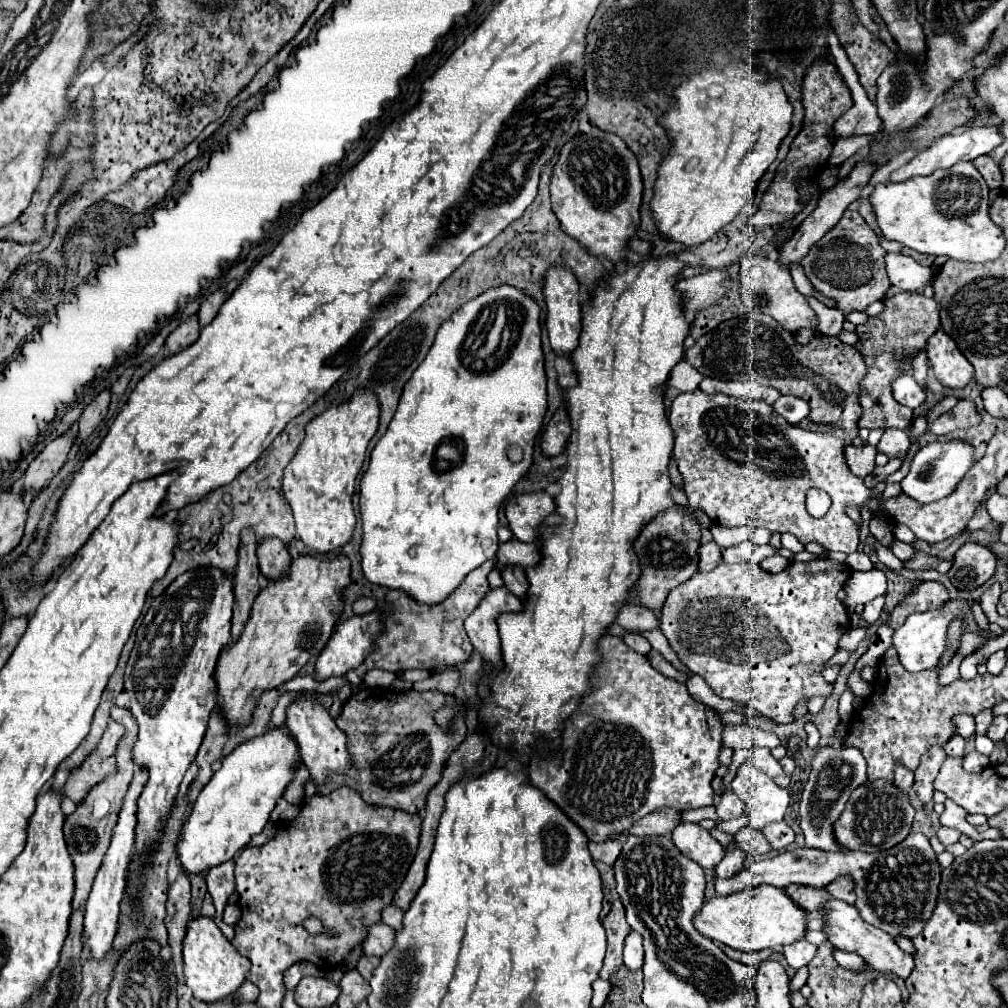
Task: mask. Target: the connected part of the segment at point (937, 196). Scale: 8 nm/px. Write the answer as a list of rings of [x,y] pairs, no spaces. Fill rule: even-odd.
[[[961,162],[949,170],[935,170],[929,176],[875,184],[869,202],[873,204],[881,234],[887,240],[897,240],[921,254],[949,256],[967,262],[989,262],[999,258],[1005,238],[999,226],[989,218],[987,198],[989,188],[981,172],[971,162]]]

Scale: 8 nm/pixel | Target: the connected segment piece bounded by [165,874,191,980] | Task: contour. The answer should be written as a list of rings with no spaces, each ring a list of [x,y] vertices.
[[[179,874],[179,878],[171,884],[169,888],[169,898],[167,898],[167,916],[165,916],[165,926],[167,926],[167,942],[173,950],[173,964],[175,964],[175,974],[181,980],[183,976],[183,958],[181,958],[181,944],[185,938],[185,924],[189,918],[189,878],[183,878],[183,874]]]

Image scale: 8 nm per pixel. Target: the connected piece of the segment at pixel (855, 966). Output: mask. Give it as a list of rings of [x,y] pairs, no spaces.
[[[833,950],[833,956],[837,960],[837,964],[841,964],[847,970],[865,970],[863,958],[859,958],[859,954],[855,952],[843,952],[843,950]]]

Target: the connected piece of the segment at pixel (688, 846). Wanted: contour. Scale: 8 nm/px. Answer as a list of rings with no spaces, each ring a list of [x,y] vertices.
[[[683,822],[675,826],[671,840],[683,852],[683,856],[695,860],[701,868],[715,868],[725,854],[725,848],[699,824]]]

